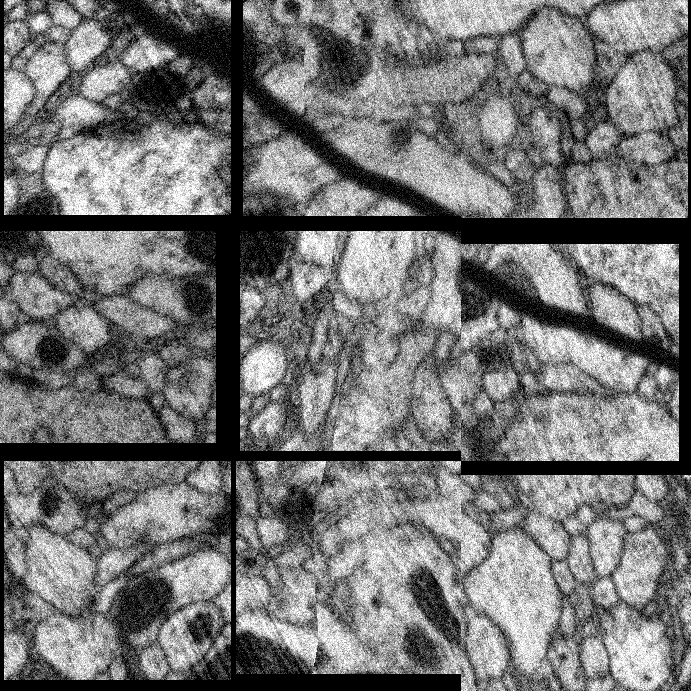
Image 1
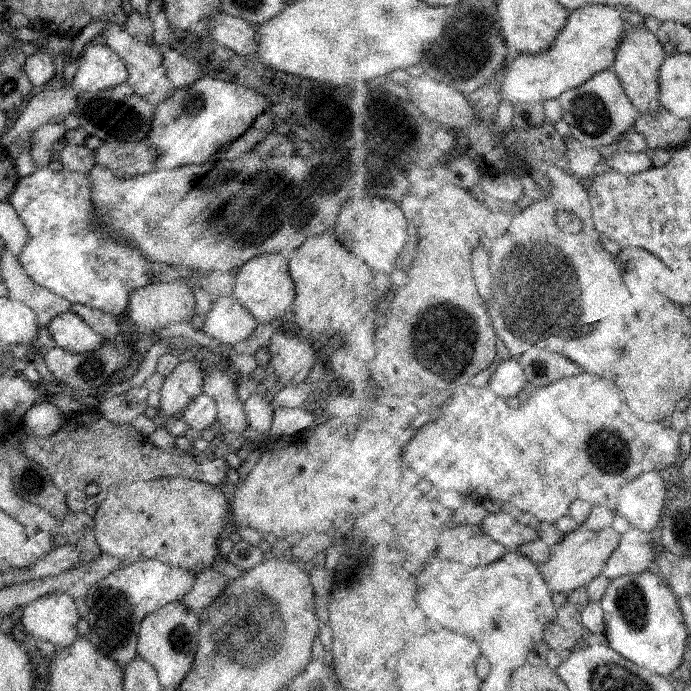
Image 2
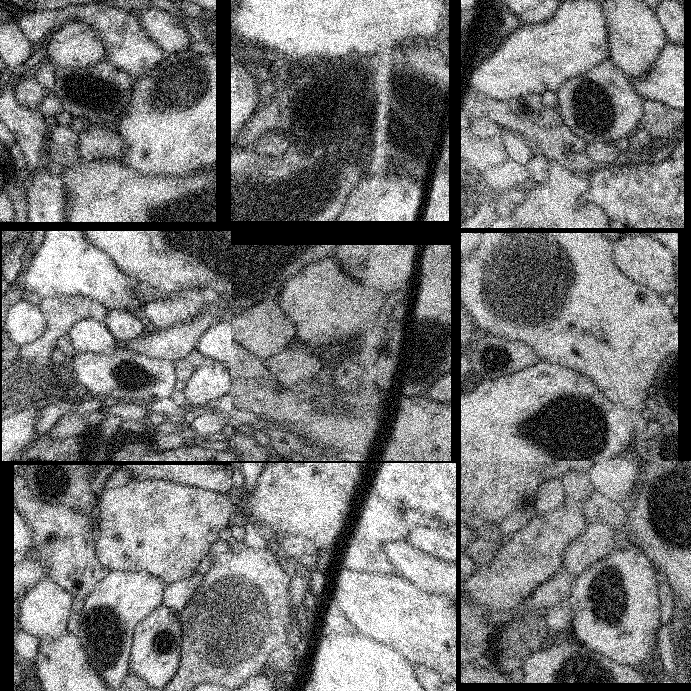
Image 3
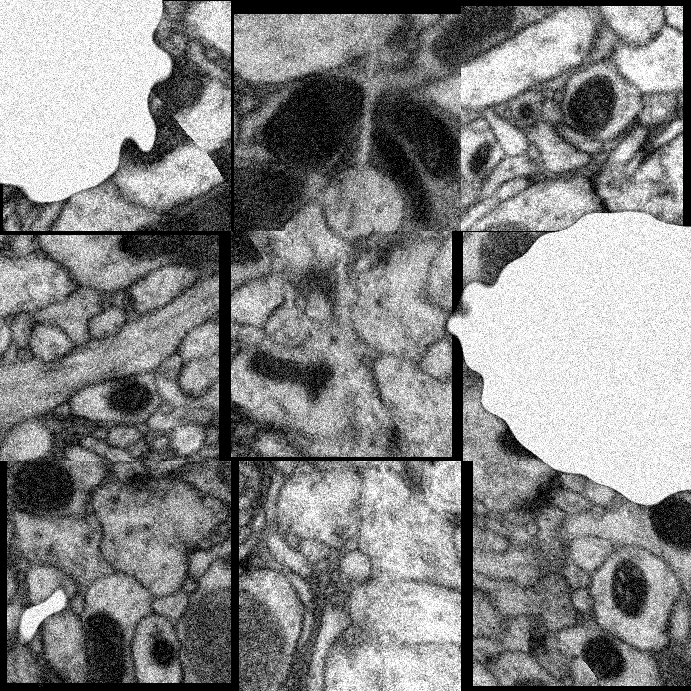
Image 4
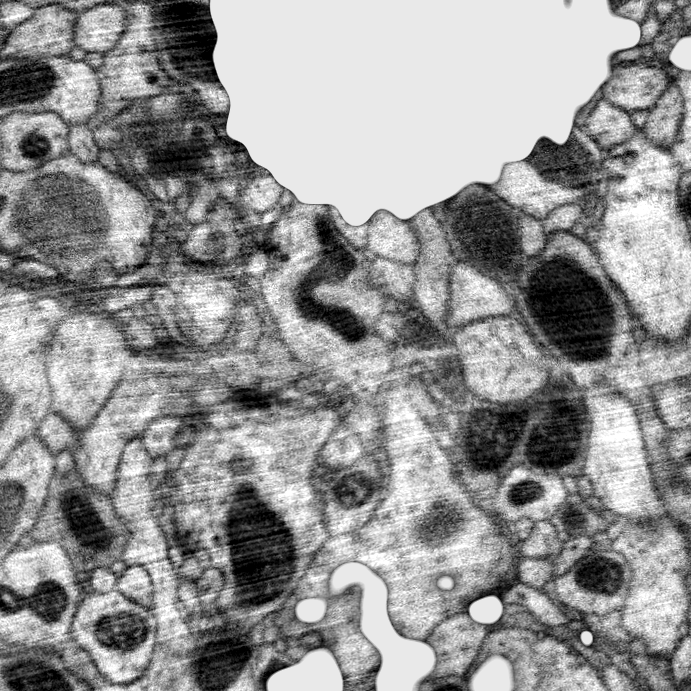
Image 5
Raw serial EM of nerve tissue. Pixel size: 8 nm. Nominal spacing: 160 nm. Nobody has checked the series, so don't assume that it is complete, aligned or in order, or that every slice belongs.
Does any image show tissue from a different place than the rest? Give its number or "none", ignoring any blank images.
none

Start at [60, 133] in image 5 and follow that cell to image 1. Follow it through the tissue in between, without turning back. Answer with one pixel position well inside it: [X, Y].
[187, 636]

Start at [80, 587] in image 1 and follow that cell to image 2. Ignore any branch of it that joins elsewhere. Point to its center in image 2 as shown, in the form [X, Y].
[0, 544]

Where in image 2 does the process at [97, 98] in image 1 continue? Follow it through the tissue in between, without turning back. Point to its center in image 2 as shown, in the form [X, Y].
[50, 107]

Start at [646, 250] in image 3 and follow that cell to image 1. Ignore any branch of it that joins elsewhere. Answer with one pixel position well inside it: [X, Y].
[617, 318]

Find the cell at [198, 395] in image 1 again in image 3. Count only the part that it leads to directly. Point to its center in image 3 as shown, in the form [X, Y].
[210, 382]

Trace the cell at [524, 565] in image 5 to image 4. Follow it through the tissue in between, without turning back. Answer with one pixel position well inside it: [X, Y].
[562, 159]

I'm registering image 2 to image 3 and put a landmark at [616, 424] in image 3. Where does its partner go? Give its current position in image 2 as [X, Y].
[639, 443]

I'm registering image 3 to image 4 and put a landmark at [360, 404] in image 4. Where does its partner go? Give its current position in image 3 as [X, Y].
[364, 418]

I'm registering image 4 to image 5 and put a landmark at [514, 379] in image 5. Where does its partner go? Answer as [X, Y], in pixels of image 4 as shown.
[376, 189]

